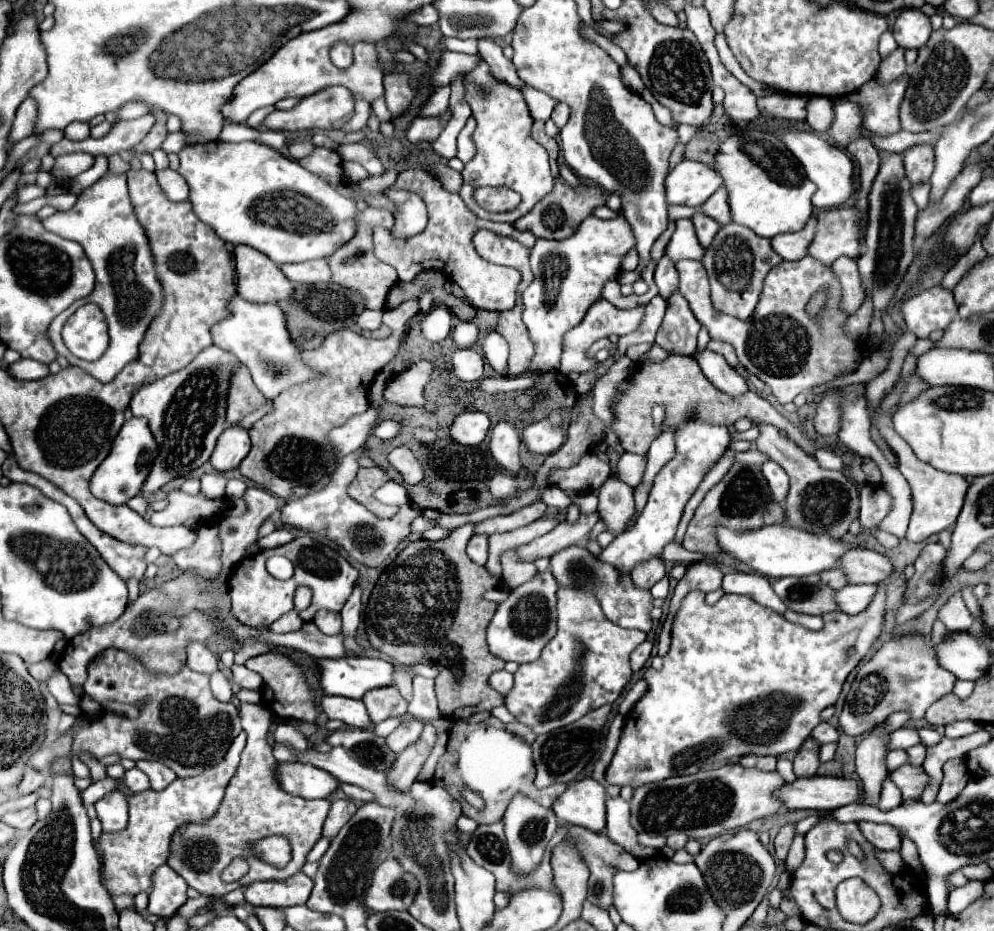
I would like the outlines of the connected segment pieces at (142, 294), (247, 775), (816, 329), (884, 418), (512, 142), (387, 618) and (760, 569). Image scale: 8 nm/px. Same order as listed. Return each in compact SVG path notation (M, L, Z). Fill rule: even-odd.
M106 174L96 184L86 188L80 193L76 204L68 212L56 212L42 220L44 228L52 234L58 234L62 238L78 242L96 274L96 288L90 296L76 300L68 310L58 314L54 318L54 324L48 328L48 336L56 348L58 354L66 356L70 364L74 364L72 352L66 348L62 340L62 324L70 318L70 312L80 308L86 302L94 302L102 308L108 328L112 330L112 354L104 354L96 362L84 362L80 364L82 370L90 372L100 382L110 382L114 376L138 356L138 344L144 338L144 332L148 324L154 320L156 312L162 304L162 286L154 272L154 258L150 254L148 238L144 234L144 228L134 216L128 188L126 188L126 176L124 174Z
M242 704L240 716L242 716L242 728L248 732L248 742L246 742L246 748L242 750L238 772L232 776L230 786L226 786L224 800L218 812L210 820L202 820L202 824L184 824L174 834L174 840L170 842L170 856L166 860L166 864L188 882L188 886L198 890L200 894L216 896L216 898L258 880L286 880L292 874L300 872L308 852L312 850L316 840L320 840L322 836L322 826L330 810L330 802L326 798L322 800L296 798L292 794L286 794L274 780L272 768L276 766L276 760L266 740L266 734L274 720L272 710L266 708L264 704ZM280 830L290 830L290 832L280 832ZM268 832L270 836L284 834L290 838L292 860L288 862L284 870L276 870L260 862L246 848L246 844L268 836ZM238 856L244 856L248 860L250 872L242 876L238 882L228 884L220 878L220 874Z
M806 256L796 262L776 264L764 280L760 300L754 314L748 320L738 320L714 310L710 300L710 284L702 262L682 260L676 264L680 274L680 292L688 300L694 316L705 326L714 340L722 340L734 346L740 364L764 384L770 386L772 394L780 404L788 404L794 396L808 392L818 384L832 382L842 370L854 364L854 350L858 342L852 342L844 332L842 324L846 316L838 310L840 286L832 270L818 260ZM826 286L826 303L822 316L814 320L806 312L806 304L820 288Z
M880 408L876 410L876 426L882 434L882 438L892 446L892 450L896 452L898 456L898 470L902 472L902 476L906 478L906 482L910 484L912 488L912 502L914 502L914 512L912 512L912 518L910 518L910 526L908 526L908 532L906 532L906 540L912 540L912 542L924 542L926 538L946 530L948 526L952 526L960 514L960 508L962 508L962 502L964 502L964 494L966 494L966 488L968 488L968 482L958 476L958 474L948 474L948 472L940 472L936 468L932 468L930 464L926 462L920 462L912 448L894 432L892 428L892 420L890 420L892 412L890 414L882 414Z
M480 62L472 72L466 74L466 100L472 108L472 116L476 118L478 126L472 134L472 140L476 144L476 154L462 170L464 184L460 196L464 204L478 218L514 224L518 218L530 212L530 208L534 208L534 204L538 204L542 196L546 196L554 186L554 178L548 166L548 152L536 140L530 138L532 116L522 98L522 92L506 84L498 84L490 76L486 62ZM480 186L506 186L522 196L522 204L514 212L502 212L502 214L484 212L472 196L474 190Z
M476 524L458 526L438 542L428 542L428 540L408 542L406 548L396 556L394 564L390 564L382 572L382 578L374 586L364 612L368 640L376 650L380 650L388 658L404 666L428 664L438 670L448 670L448 694L436 694L436 696L442 718L448 718L452 722L450 732L462 732L462 724L470 724L468 722L470 716L478 712L490 712L492 708L504 704L504 696L488 688L488 676L504 668L504 660L488 652L486 644L486 626L494 616L496 604L482 600L482 594L486 590L498 586L498 580L494 580L485 567L470 562L470 558L464 552L466 542L474 534L474 528Z
M772 524L768 528L758 528L758 530L746 530L746 532L718 526L716 538L718 538L720 548L728 556L748 564L752 570L768 578L808 576L808 574L818 574L828 568L836 568L840 556L846 550L854 548L842 540L832 540L826 534L810 534L804 530L796 530L790 526L778 526L778 524Z

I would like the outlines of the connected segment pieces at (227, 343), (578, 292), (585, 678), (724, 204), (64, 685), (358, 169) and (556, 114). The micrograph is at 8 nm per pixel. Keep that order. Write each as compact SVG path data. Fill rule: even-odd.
M234 296L228 304L228 312L230 314L212 328L214 346L234 354L242 364L246 364L254 384L266 398L276 398L284 388L312 376L310 368L300 362L300 348L290 340L284 312L276 304L250 304L248 300Z
M588 216L578 230L562 242L536 240L536 246L530 252L534 282L522 294L526 306L524 324L536 350L530 372L550 372L560 368L560 344L564 332L580 324L590 304L600 296L604 282L618 276L620 260L630 248L634 248L634 236L622 216L614 220Z
M558 588L558 634L546 644L540 658L528 664L520 664L514 674L514 686L506 694L506 708L516 716L518 722L530 726L536 734L546 734L574 720L582 718L586 712L600 708L604 704L614 704L622 694L624 686L632 680L630 652L646 640L646 634L640 630L624 630L602 614L596 598L578 588Z
M718 188L718 192L714 192L702 206L698 206L700 212L704 212L706 216L710 216L712 220L716 220L720 226L722 224L730 224L730 208L728 208L728 198L726 198L726 188Z
M56 672L50 682L48 682L48 690L50 694L56 698L58 704L70 704L70 706L78 706L78 696L72 694L70 690L70 682L66 680L66 676L62 672Z
M346 164L344 166L344 172L346 172L346 178L350 182L360 182L360 180L368 178L368 172L360 164Z
M558 104L558 106L554 108L554 112L552 112L552 120L556 122L556 126L558 126L558 128L562 128L562 126L566 124L568 114L570 114L570 108L568 108L566 104Z

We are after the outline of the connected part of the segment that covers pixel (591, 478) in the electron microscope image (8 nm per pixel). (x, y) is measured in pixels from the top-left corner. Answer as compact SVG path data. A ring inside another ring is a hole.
M588 454L576 466L552 472L550 484L558 486L562 490L590 492L590 490L598 488L608 478L610 472L612 472L612 468L608 462L602 462L594 454Z

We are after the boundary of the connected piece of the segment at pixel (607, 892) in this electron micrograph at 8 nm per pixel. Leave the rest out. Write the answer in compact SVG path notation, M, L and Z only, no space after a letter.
M570 826L570 832L566 838L576 838L576 844L578 844L578 850L582 852L588 868L590 868L590 882L588 882L588 900L598 906L598 908L604 908L608 910L612 904L614 904L614 884L612 884L612 878L618 870L636 870L640 866L640 860L634 858L632 854L628 854L622 846L614 844L606 834L596 834L596 832L590 832L586 828L580 828L580 826Z

